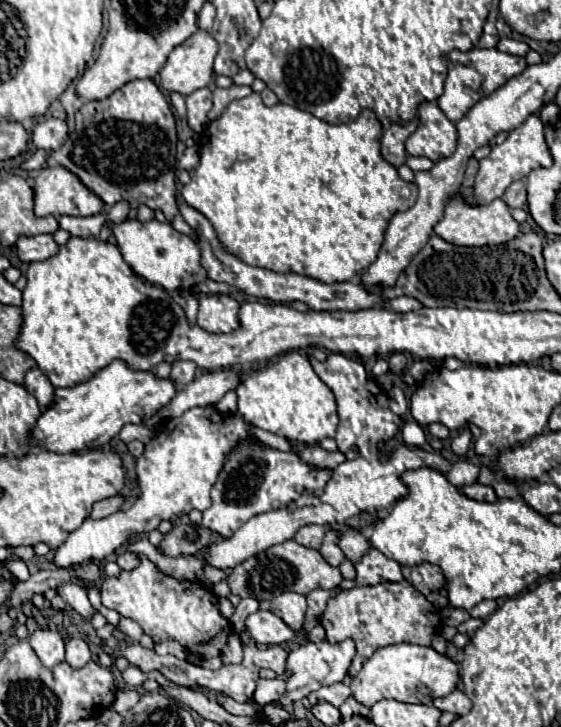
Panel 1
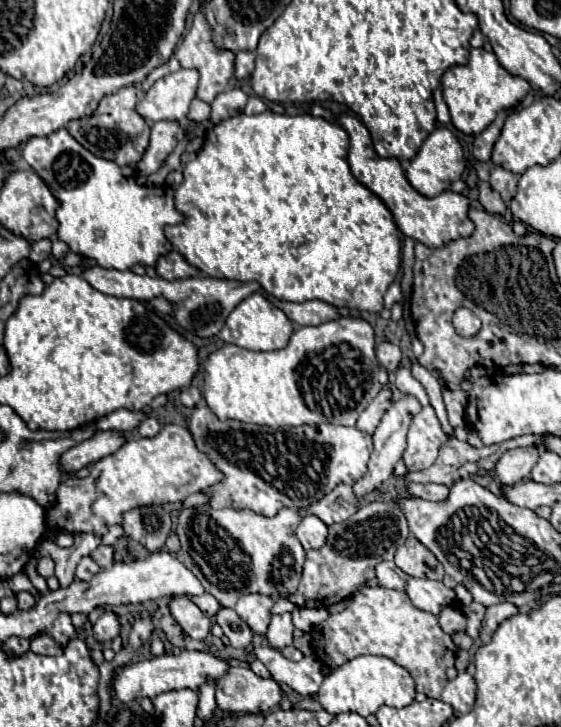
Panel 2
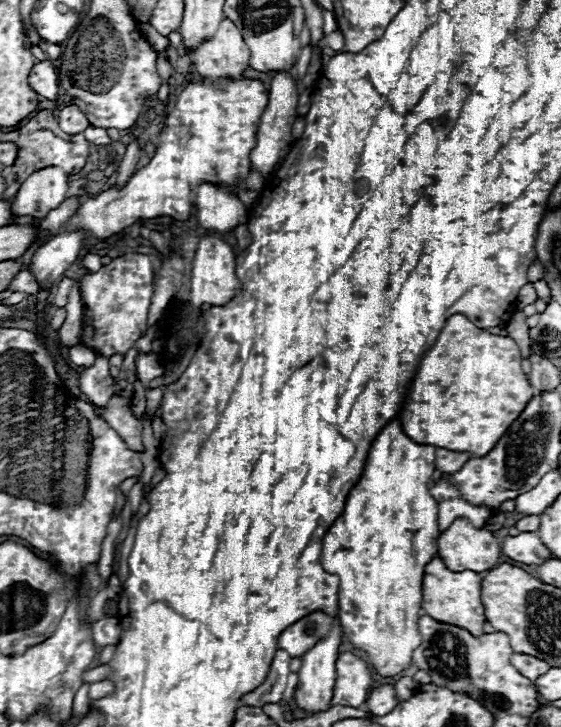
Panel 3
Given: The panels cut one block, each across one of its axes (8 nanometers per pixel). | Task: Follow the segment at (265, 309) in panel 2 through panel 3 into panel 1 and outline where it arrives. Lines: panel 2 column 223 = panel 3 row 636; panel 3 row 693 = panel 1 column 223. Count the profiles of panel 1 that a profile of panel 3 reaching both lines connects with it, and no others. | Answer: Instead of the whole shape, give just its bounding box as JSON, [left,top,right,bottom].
[198,294,240,332]

